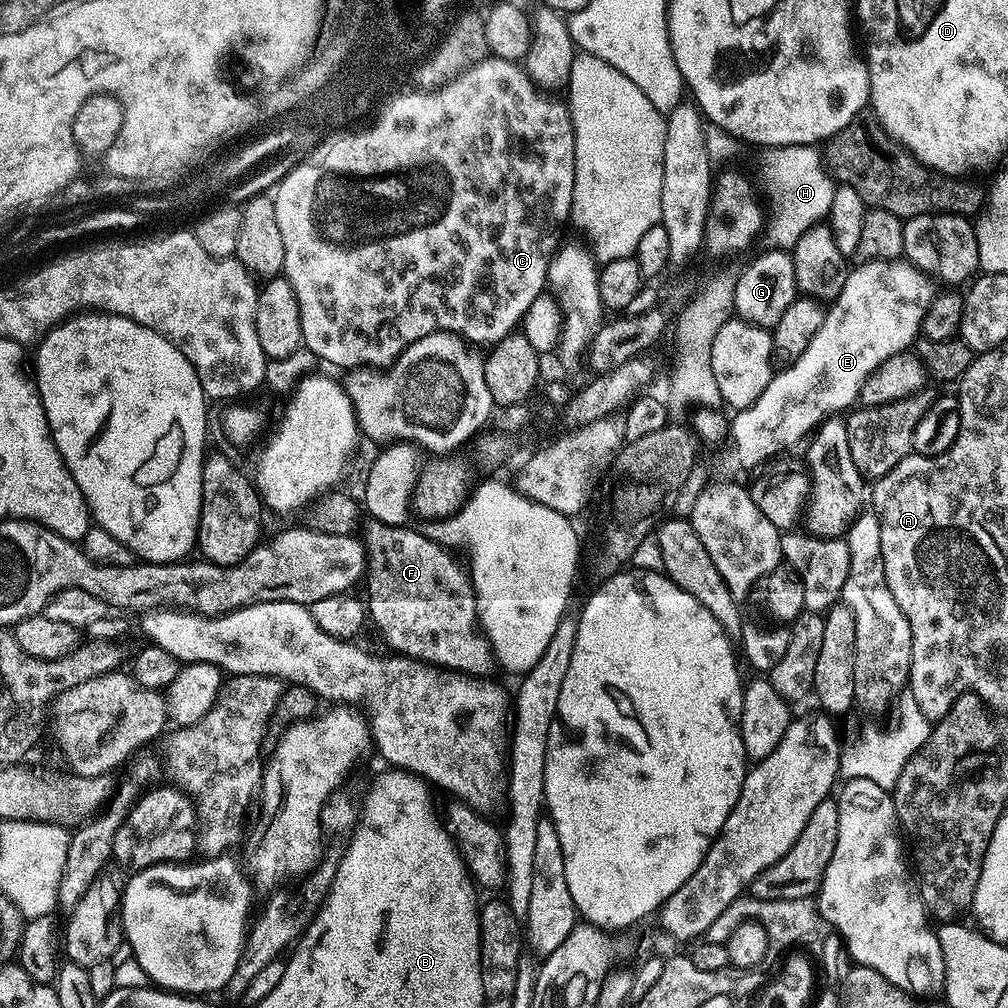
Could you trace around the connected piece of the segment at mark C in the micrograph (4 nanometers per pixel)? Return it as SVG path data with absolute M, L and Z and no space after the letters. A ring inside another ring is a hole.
M485 58L479 60L473 68L468 68L460 75L455 76L445 84L431 90L404 90L393 95L379 109L380 117L372 124L369 132L348 132L352 130L340 130L335 134L328 134L323 137L319 144L307 153L299 162L293 163L285 174L283 180L276 184L274 188L274 210L278 218L278 230L282 230L282 246L286 246L286 258L284 259L283 279L290 282L294 294L298 298L298 310L300 311L300 321L302 322L302 344L303 347L316 356L317 361L325 360L328 364L333 364L336 368L356 368L352 370L384 370L391 366L407 350L412 343L419 339L426 338L432 332L455 333L457 336L467 341L469 345L485 344L491 346L500 341L503 336L510 335L511 332L523 321L525 314L530 310L530 306L545 291L548 280L548 262L552 259L552 254L558 246L558 239L552 231L560 223L569 219L572 211L572 195L574 194L574 126L572 125L572 111L568 109L567 103L556 96L547 96L547 91L541 90L536 81L528 75L527 71L517 61L498 60L495 58ZM316 158L316 178L306 178L300 176L298 170L302 166L312 164Z

